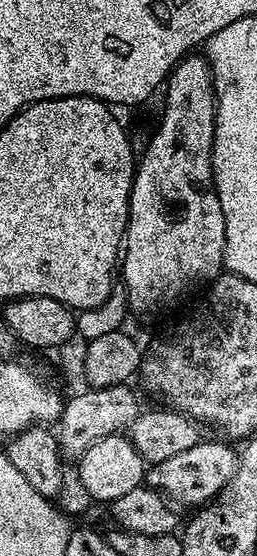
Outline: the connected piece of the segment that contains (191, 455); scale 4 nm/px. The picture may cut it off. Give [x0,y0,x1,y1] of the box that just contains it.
[144,438,238,506]

